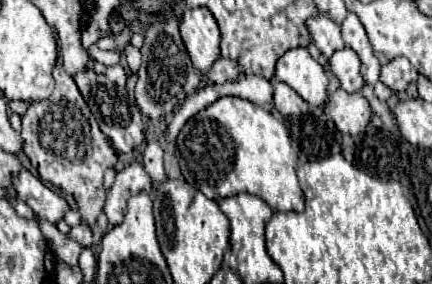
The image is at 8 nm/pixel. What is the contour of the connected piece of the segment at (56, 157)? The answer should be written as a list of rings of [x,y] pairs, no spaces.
[[[71,78],[59,80],[59,86],[47,100],[29,104],[27,114],[23,116],[21,138],[23,152],[37,168],[41,180],[53,184],[73,198],[83,224],[93,228],[105,200],[103,174],[107,168],[117,164],[119,156],[113,144],[109,144],[109,138],[99,130],[95,116]]]

